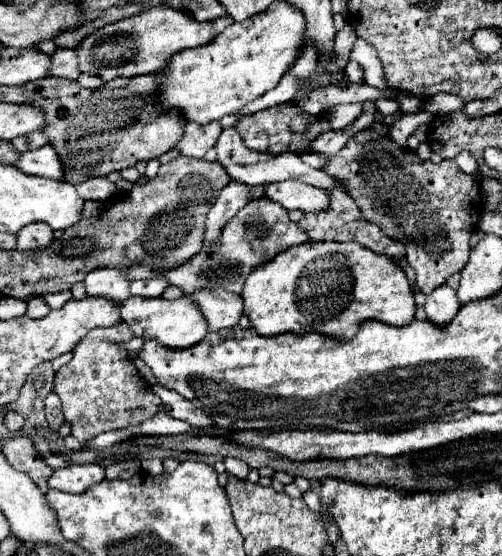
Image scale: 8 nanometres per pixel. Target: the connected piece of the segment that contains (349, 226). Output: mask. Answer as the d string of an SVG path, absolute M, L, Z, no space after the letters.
M333 189L329 193L331 193L331 197L335 197L335 209L331 209L331 213L307 213L299 221L299 227L309 235L309 241L355 241L379 255L383 253L383 255L391 257L393 261L399 261L401 257L405 257L405 247L399 241L393 241L391 237L387 237L379 229L379 225L365 221L359 213L359 207L347 193L343 193L341 189Z

